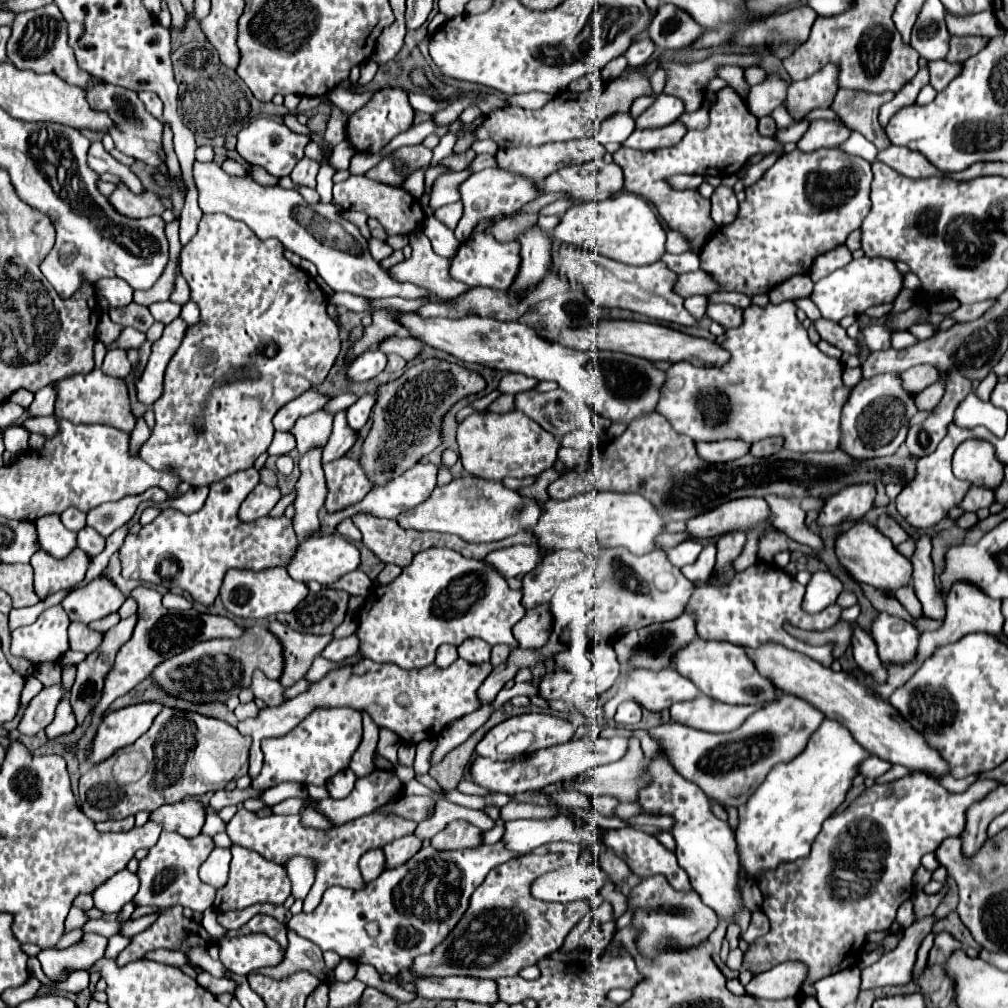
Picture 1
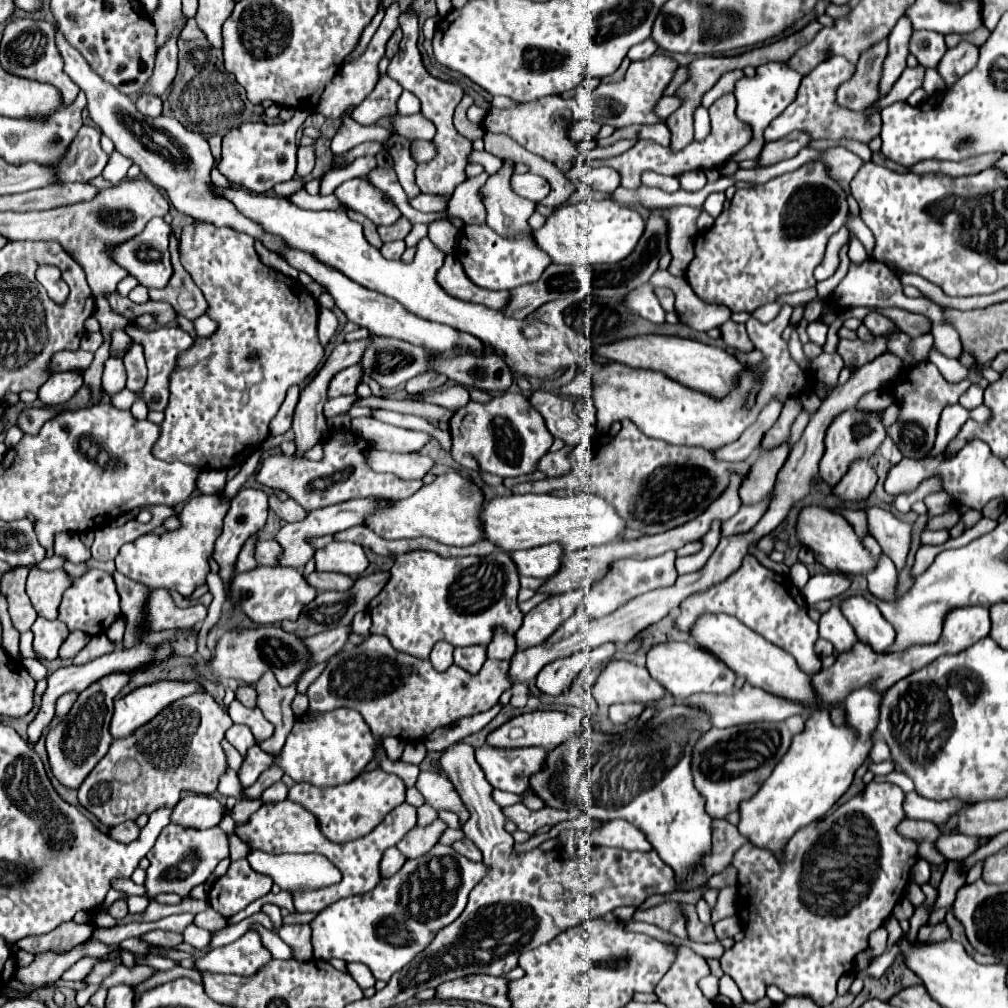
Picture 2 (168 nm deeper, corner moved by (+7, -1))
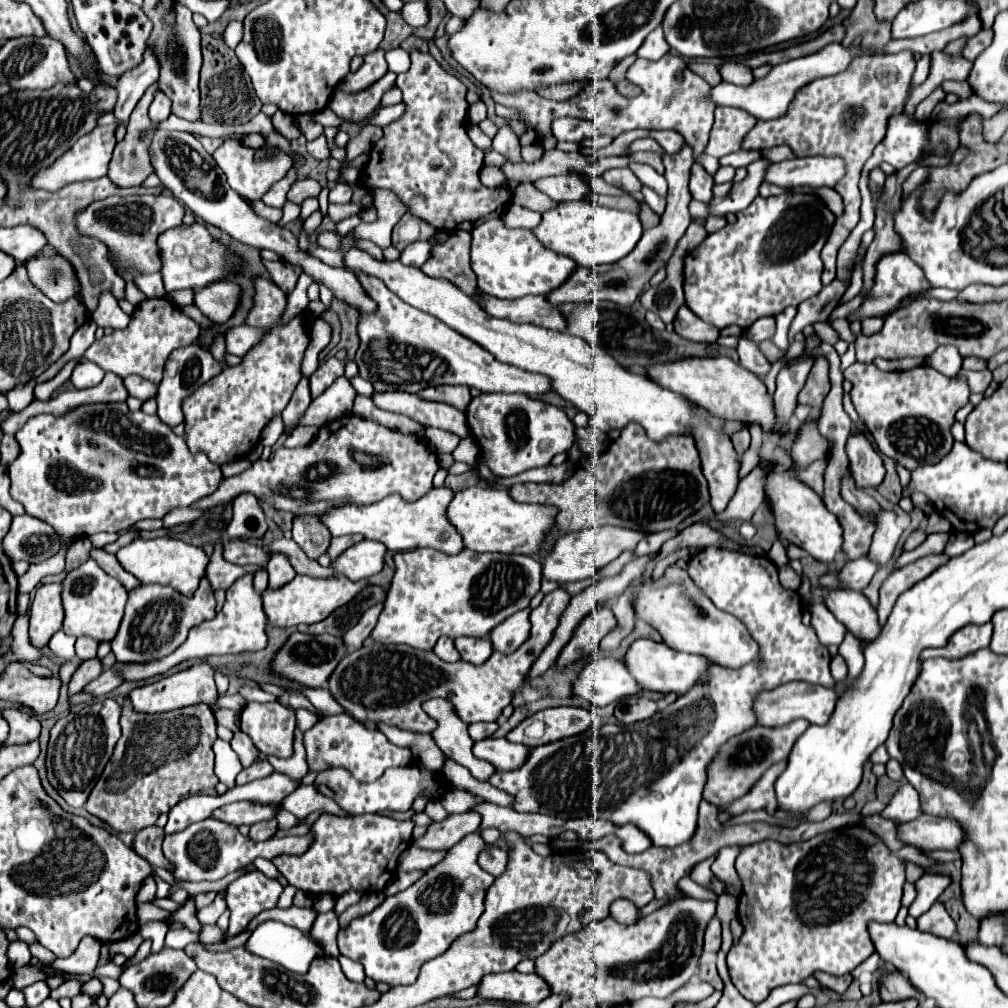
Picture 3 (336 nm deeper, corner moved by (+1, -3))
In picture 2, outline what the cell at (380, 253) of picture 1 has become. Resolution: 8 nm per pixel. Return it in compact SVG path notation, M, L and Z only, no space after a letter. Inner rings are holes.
M395 240L395 242L387 242L387 244L383 244L383 248L381 248L381 252L385 254L385 258L391 258L391 260L399 260L401 258L401 254L405 252L405 242L403 240Z

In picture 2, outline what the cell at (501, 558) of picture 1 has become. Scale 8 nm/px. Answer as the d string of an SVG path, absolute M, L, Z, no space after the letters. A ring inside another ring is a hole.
M551 542L531 550L517 550L511 554L511 558L515 558L515 564L519 566L521 576L547 580L555 576L563 566L563 546L557 542Z

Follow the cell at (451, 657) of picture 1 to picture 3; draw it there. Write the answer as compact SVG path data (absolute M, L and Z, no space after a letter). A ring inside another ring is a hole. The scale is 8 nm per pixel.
M443 636L441 640L437 640L433 652L435 652L441 660L445 660L445 662L457 662L457 660L459 660L459 652L455 650L453 640L451 640L451 638L445 638L445 636Z

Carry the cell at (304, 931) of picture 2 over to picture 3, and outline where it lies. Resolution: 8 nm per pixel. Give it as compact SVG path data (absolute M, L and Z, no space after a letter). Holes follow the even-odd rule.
M327 912L327 914L319 914L309 930L309 936L313 936L313 940L321 942L323 944L323 950L325 954L329 956L339 956L339 950L337 950L337 930L339 930L339 922L337 922L337 916L335 912Z

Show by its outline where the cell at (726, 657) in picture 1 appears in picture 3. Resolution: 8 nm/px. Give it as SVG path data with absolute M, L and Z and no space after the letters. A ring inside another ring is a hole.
M647 638L635 640L631 644L631 648L625 656L625 664L627 664L629 672L635 676L635 680L645 690L653 690L653 692L661 692L661 694L675 692L677 696L689 692L689 688L693 688L705 676L705 672L709 672L709 666L711 666L711 662L705 656L677 652L663 642L653 642Z

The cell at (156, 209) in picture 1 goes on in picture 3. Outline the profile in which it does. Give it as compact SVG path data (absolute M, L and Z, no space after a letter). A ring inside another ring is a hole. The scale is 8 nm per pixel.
M171 194L109 196L101 202L97 200L95 204L89 204L81 212L77 212L75 224L77 224L77 230L83 232L83 236L103 242L107 246L107 250L113 252L113 256L117 256L117 264L129 264L129 268L133 268L133 272L121 272L121 268L115 268L115 272L125 282L131 282L141 274L153 274L153 272L161 270L157 236L169 228L179 226L183 212L185 212L183 206Z

